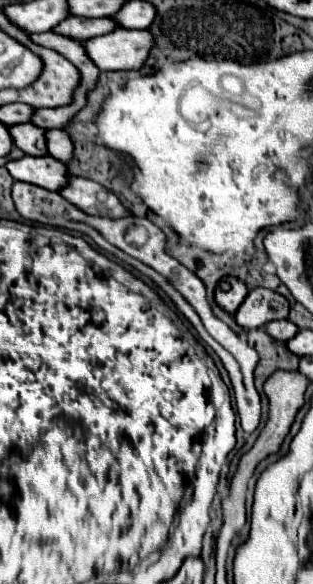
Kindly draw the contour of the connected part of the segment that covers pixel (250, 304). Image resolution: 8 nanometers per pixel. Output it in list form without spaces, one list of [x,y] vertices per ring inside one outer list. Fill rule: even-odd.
[[[255,287],[249,291],[247,299],[241,303],[241,307],[237,309],[235,313],[235,319],[241,327],[247,327],[247,329],[257,329],[257,327],[263,327],[267,325],[269,321],[275,321],[275,319],[285,319],[289,313],[289,301],[271,291],[271,289],[265,289],[265,287]],[[271,301],[277,301],[283,305],[281,311],[273,311],[269,307]]]

